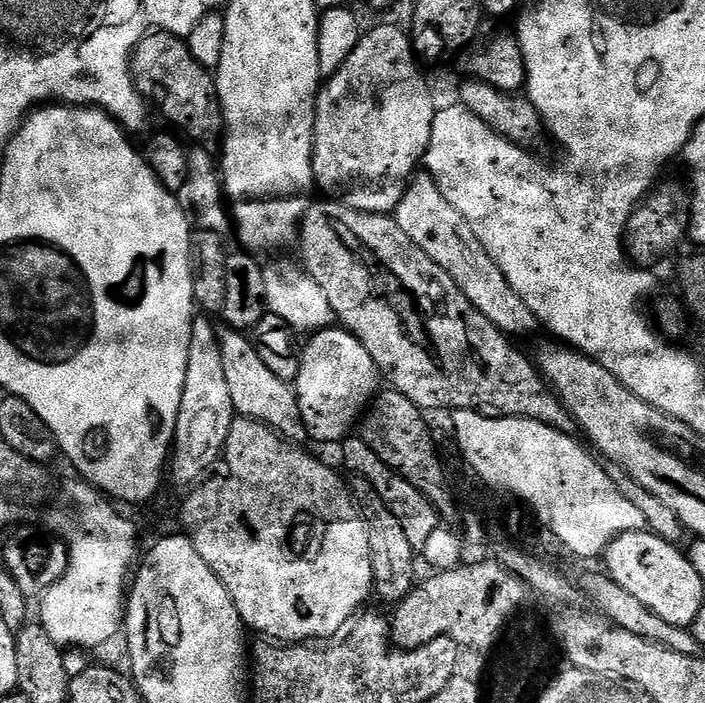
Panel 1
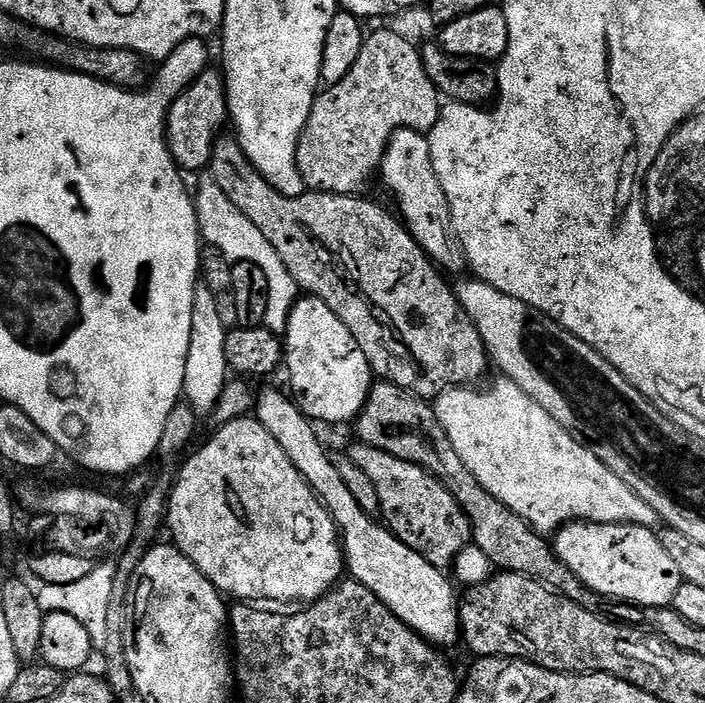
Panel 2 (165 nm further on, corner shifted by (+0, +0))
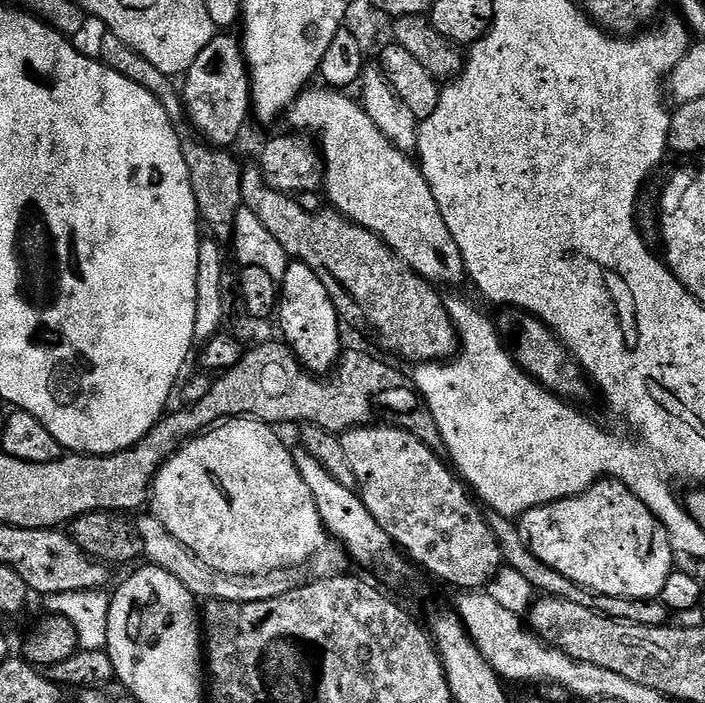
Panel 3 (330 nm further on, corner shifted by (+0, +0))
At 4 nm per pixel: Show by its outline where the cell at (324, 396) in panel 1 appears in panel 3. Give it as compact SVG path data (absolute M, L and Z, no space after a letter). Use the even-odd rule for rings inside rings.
M289 263L284 279L279 281L280 303L278 305L278 321L283 343L292 349L297 360L313 374L328 374L340 363L340 324L342 317L336 311L334 302L318 279L318 274L310 270L310 266Z

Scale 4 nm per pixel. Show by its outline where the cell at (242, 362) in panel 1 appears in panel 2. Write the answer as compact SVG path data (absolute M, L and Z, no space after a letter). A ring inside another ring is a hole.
M268 388L264 393L261 391L256 397L254 419L266 426L278 446L286 450L286 458L294 462L298 474L302 474L305 482L312 487L312 493L324 503L324 509L340 532L347 575L366 586L366 590L373 592L403 624L410 626L410 630L414 630L429 644L440 650L452 648L456 643L459 645L462 640L460 604L458 596L456 600L457 589L445 569L435 568L426 562L422 554L410 550L410 546L399 540L373 513L358 506L354 494L350 494L346 482L342 482L338 466L334 466L332 452L324 449L316 433L317 425L305 416L295 399L285 392L279 392L276 388Z

